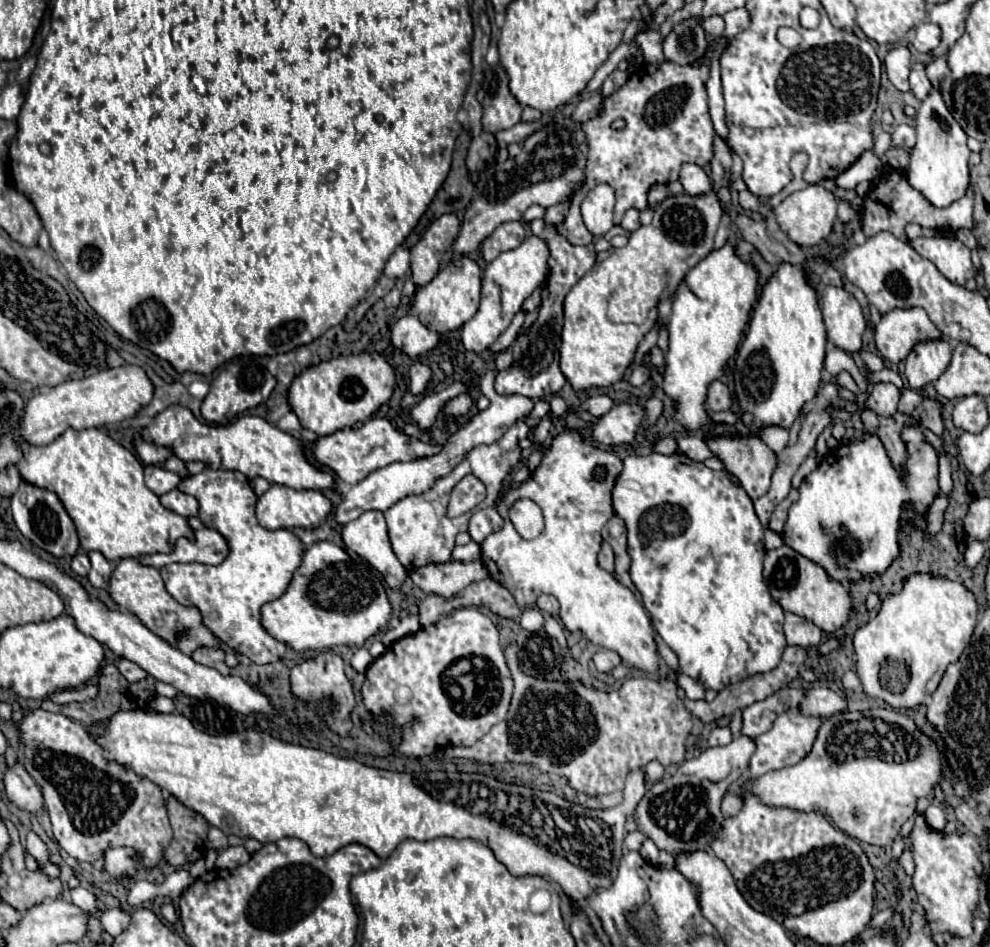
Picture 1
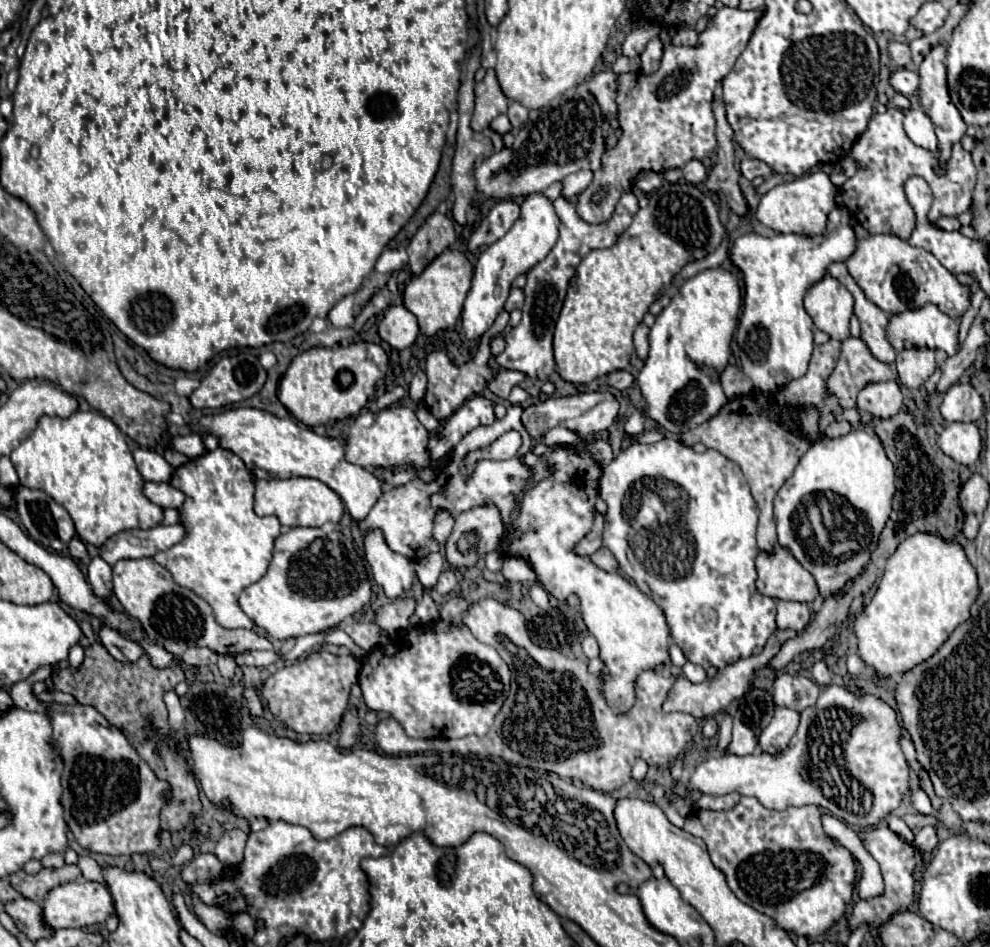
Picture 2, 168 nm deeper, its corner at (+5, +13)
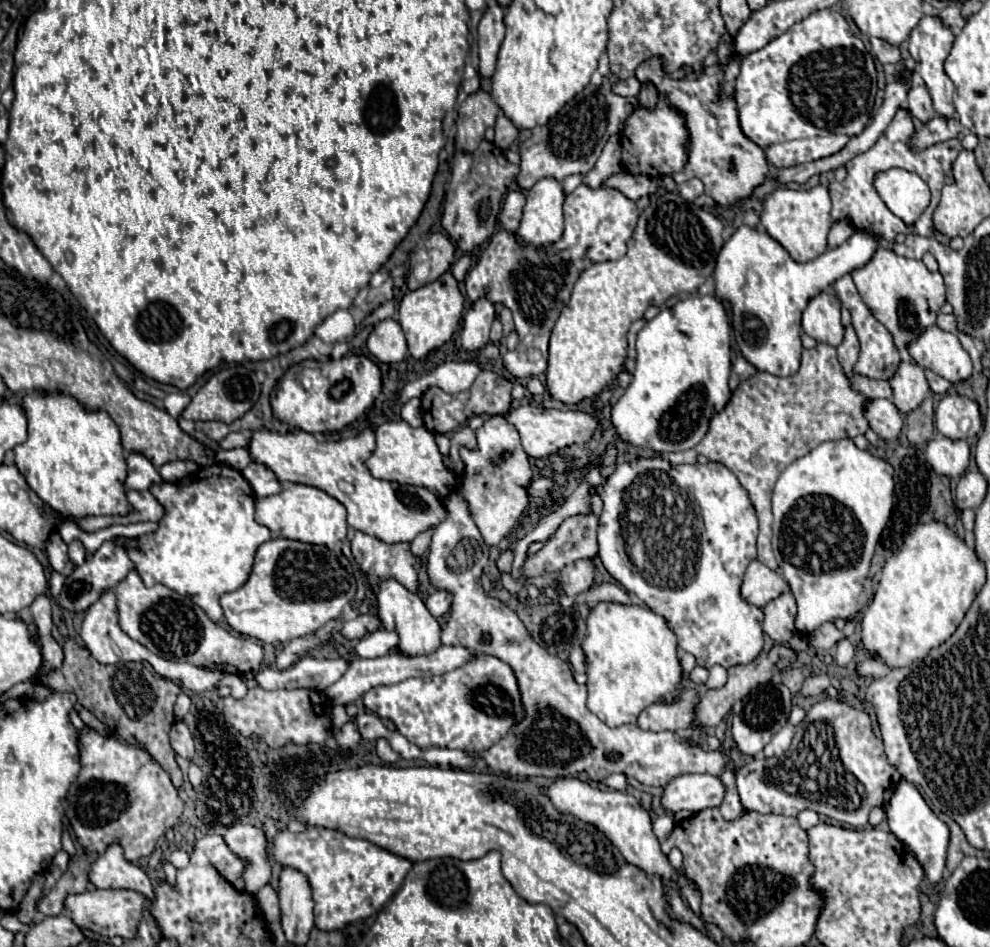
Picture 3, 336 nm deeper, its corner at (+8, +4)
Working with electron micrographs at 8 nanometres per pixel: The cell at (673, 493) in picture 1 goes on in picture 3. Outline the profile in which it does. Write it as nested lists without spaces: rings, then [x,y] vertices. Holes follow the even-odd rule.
[[[640,457],[636,461],[618,465],[602,485],[600,497],[604,501],[604,509],[600,513],[598,527],[598,557],[602,559],[606,571],[626,591],[634,593],[648,609],[666,619],[668,627],[678,639],[678,647],[692,653],[698,665],[706,669],[722,665],[728,669],[738,663],[754,661],[764,645],[762,609],[746,603],[740,597],[740,583],[748,563],[756,559],[758,519],[746,489],[740,485],[734,473],[722,463],[672,465],[660,457]],[[638,501],[648,501],[648,515],[654,513],[654,531],[648,531],[650,537],[646,541],[646,559],[642,567],[630,559],[626,541],[622,537],[622,519],[634,521],[638,519],[638,511],[642,513]]]

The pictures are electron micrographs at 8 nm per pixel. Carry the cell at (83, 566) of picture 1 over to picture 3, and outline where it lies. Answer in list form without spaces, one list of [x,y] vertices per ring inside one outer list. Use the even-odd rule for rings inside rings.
[[[72,541],[72,543],[68,545],[68,555],[70,555],[70,559],[74,561],[74,565],[82,565],[82,563],[84,563],[86,549],[84,549],[84,545],[82,545],[80,541]]]

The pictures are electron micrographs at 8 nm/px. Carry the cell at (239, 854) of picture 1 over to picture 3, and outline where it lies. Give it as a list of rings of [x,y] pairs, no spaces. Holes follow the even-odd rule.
[[[232,825],[224,841],[228,847],[240,855],[248,867],[244,871],[246,889],[250,893],[258,893],[262,887],[272,883],[272,865],[268,859],[268,839],[260,827],[254,825]]]

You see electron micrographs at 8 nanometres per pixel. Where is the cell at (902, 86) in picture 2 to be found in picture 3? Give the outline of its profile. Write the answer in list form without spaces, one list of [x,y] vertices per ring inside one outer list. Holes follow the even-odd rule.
[[[912,85],[908,91],[908,111],[920,119],[922,123],[930,121],[936,117],[934,113],[934,105],[930,101],[930,93],[926,89],[926,85]]]

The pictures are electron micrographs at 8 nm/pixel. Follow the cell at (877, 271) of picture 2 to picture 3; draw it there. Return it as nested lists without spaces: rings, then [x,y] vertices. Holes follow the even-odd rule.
[[[880,247],[864,267],[852,271],[852,277],[866,307],[890,331],[898,351],[906,351],[922,329],[936,323],[940,305],[946,301],[946,287],[940,273],[930,273],[922,261],[900,257],[892,249]]]

